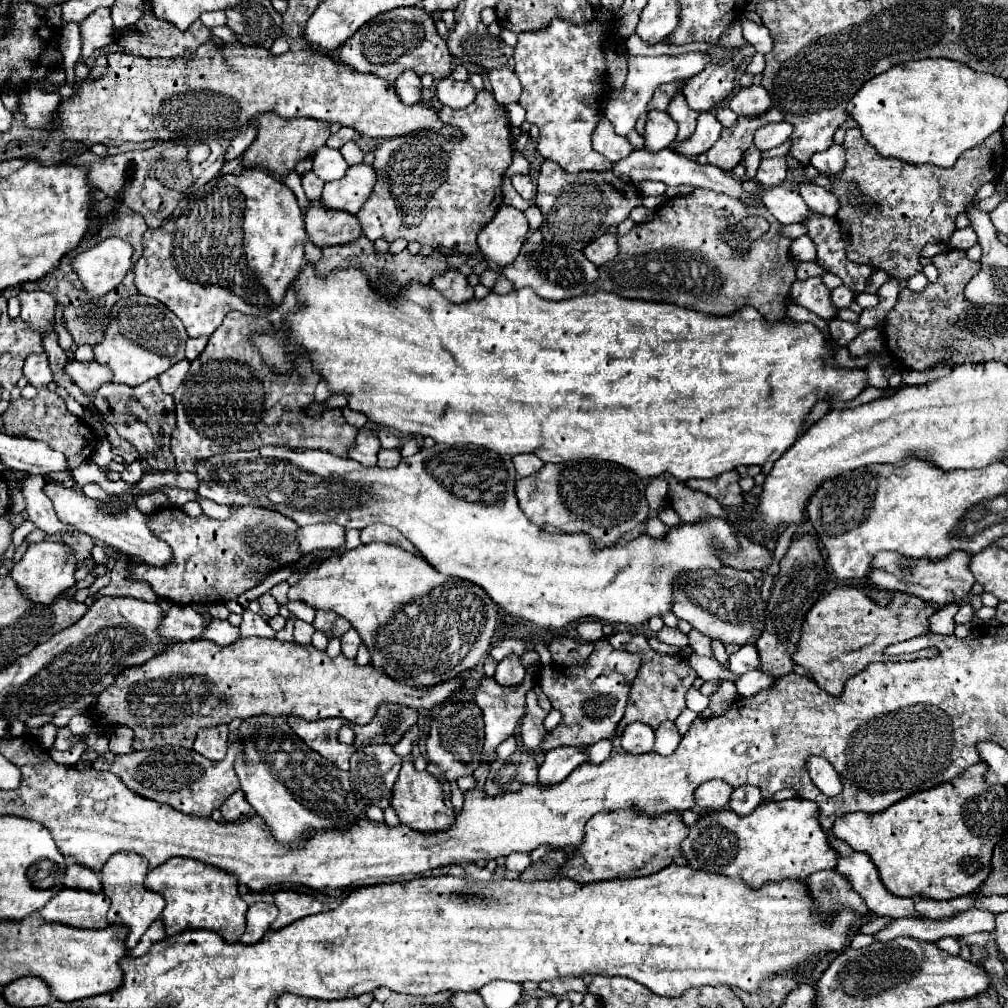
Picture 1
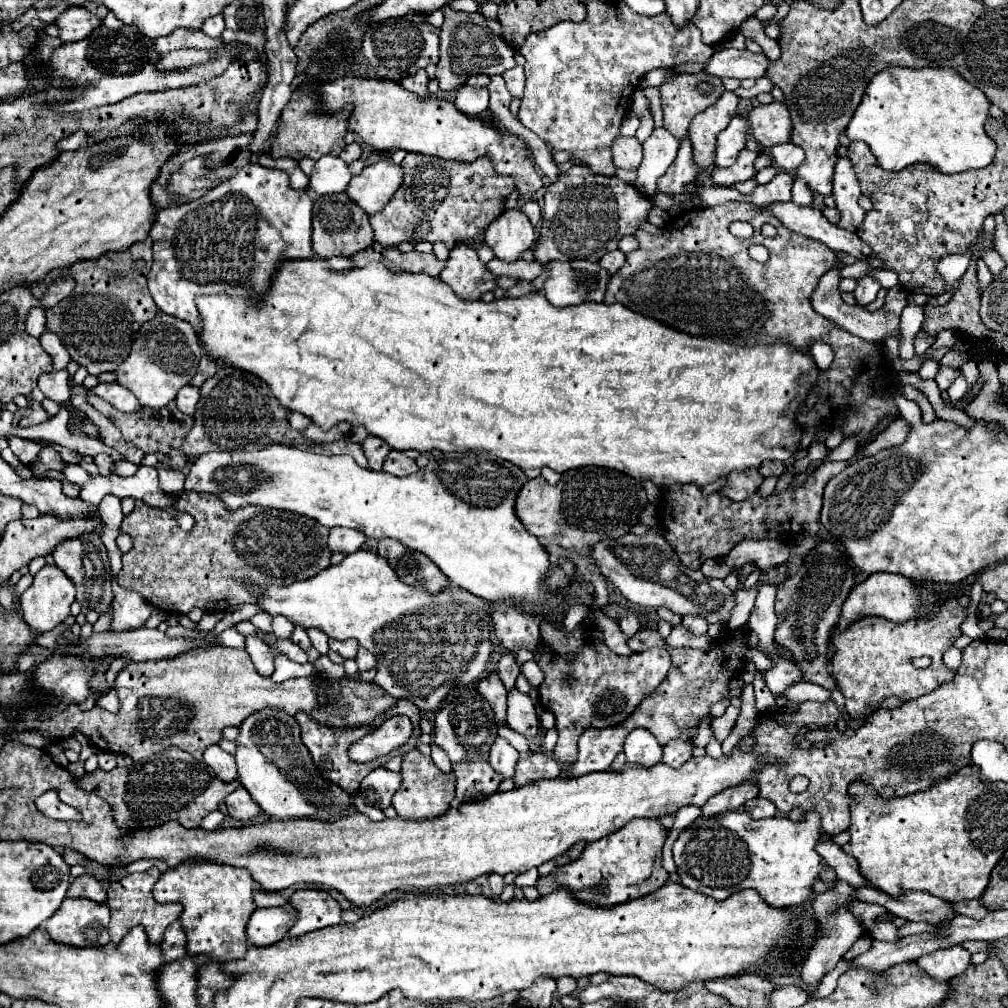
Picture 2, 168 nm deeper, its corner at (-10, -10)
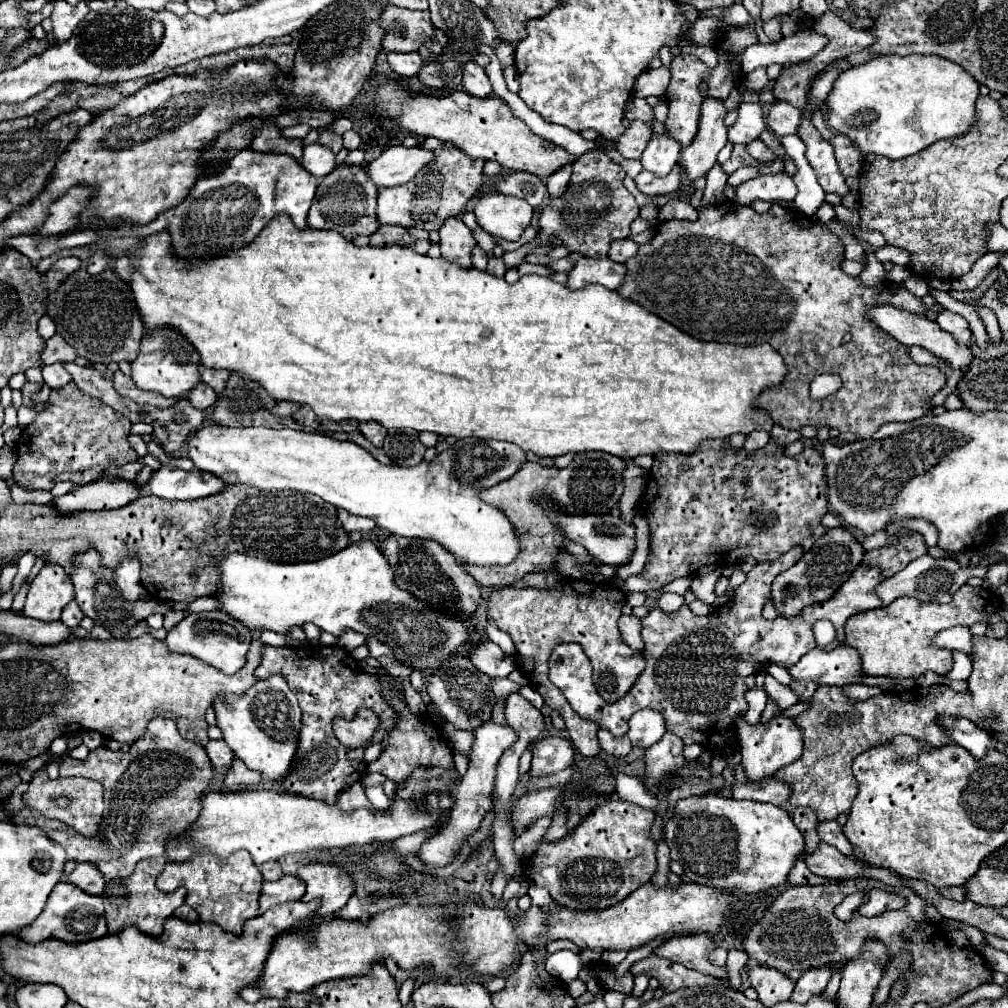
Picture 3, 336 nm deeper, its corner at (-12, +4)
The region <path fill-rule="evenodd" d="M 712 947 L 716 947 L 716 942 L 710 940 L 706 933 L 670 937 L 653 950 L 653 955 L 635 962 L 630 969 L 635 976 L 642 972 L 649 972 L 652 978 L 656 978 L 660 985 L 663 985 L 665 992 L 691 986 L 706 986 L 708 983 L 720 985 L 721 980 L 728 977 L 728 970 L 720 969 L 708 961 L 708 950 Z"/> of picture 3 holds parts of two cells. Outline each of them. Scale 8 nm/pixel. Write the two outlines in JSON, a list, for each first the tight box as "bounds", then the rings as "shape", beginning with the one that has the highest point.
[{"bounds":[653,933,728,980],"shape":[[[706,933],[685,934],[668,938],[653,950],[653,955],[672,960],[720,980],[728,977],[728,970],[720,969],[708,961],[708,950],[716,947]]]},{"bounds":[630,955,721,992],"shape":[[[650,955],[643,958],[630,968],[633,975],[637,976],[642,972],[649,972],[652,978],[656,978],[660,985],[663,985],[665,992],[683,989],[691,986],[706,986],[708,983],[720,985],[721,980],[676,964],[657,955]]]}]

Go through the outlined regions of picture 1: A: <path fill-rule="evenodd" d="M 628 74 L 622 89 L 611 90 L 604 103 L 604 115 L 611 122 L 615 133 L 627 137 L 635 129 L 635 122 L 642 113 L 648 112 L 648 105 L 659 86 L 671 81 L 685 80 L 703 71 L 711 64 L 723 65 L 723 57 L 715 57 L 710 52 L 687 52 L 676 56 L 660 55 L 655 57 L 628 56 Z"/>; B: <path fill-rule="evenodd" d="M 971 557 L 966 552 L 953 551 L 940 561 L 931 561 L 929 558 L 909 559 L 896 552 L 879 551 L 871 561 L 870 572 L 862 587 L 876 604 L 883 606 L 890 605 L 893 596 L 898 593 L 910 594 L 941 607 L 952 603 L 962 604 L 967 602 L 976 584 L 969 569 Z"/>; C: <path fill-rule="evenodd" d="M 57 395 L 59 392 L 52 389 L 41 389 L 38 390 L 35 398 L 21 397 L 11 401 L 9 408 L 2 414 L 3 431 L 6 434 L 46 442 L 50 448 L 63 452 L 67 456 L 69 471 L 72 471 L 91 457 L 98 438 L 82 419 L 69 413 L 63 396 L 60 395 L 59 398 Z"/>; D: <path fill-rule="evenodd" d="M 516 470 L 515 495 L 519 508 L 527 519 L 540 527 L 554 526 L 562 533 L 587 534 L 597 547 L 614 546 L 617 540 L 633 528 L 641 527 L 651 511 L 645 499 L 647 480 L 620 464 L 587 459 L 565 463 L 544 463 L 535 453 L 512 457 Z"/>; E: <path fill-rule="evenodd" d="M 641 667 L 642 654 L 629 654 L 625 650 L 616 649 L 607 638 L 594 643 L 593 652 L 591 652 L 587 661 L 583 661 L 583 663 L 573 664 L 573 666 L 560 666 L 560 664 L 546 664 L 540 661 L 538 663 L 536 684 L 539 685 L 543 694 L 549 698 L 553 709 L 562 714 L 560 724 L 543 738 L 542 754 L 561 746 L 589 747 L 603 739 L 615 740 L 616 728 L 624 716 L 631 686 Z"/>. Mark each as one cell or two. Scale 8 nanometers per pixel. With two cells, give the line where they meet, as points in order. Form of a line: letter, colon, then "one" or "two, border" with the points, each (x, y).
A: one
B: one
C: one
D: two, border (544, 463), (531, 475), (517, 476)
E: one

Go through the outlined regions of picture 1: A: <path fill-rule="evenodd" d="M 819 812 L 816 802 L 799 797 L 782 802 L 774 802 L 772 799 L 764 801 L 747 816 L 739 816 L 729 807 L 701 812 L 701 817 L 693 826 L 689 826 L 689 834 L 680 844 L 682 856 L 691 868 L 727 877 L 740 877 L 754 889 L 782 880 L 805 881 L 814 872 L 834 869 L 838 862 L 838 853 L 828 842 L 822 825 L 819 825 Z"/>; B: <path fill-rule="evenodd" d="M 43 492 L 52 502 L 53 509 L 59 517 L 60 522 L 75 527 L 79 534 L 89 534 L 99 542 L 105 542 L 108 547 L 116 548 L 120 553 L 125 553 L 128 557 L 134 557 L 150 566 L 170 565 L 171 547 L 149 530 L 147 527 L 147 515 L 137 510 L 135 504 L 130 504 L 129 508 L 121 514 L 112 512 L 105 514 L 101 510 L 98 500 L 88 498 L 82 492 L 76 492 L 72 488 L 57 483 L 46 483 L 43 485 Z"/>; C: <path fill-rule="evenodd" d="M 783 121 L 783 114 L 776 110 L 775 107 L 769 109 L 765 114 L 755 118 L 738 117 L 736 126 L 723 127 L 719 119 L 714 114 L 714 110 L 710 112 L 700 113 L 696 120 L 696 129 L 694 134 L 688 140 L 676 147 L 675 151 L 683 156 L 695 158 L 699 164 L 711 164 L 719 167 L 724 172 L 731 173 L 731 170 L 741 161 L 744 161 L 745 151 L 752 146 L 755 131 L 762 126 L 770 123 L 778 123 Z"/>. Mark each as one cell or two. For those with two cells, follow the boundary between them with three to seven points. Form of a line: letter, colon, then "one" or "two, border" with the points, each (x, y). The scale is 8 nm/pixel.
A: one
B: one
C: two, border (723, 127), (719, 137), (712, 145), (694, 157)

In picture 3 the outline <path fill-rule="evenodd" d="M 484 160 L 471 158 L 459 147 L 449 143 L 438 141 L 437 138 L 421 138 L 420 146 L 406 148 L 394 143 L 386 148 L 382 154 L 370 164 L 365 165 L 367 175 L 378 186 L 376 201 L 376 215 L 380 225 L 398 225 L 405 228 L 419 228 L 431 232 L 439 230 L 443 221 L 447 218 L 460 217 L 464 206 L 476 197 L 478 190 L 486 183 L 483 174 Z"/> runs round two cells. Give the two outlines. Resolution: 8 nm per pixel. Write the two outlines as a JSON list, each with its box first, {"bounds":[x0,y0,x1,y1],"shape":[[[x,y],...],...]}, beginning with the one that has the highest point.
[{"bounds":[376,137,486,233],"shape":[[[433,137],[421,138],[420,147],[433,152],[435,160],[426,169],[421,169],[407,184],[378,187],[376,215],[380,225],[419,228],[429,233],[437,231],[447,218],[460,217],[464,206],[471,198],[476,197],[478,190],[486,183],[483,174],[484,160],[471,158],[459,147]]]},{"bounds":[365,143,434,187],"shape":[[[394,143],[376,160],[366,164],[365,169],[378,187],[402,186],[413,180],[421,169],[426,169],[434,160],[433,152],[423,147],[406,148]]]}]

